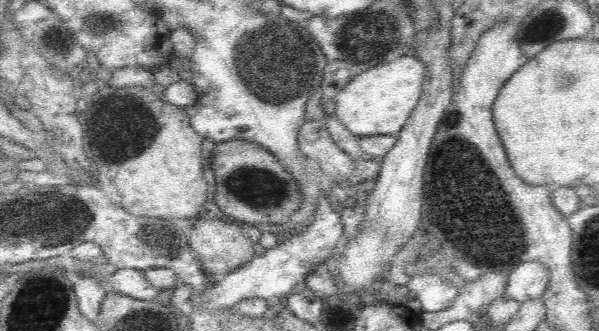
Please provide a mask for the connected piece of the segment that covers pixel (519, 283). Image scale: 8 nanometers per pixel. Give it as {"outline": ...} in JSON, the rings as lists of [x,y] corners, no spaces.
{"outline":[[[524,261],[510,270],[506,297],[517,301],[540,298],[550,282],[548,268],[540,261]]]}

